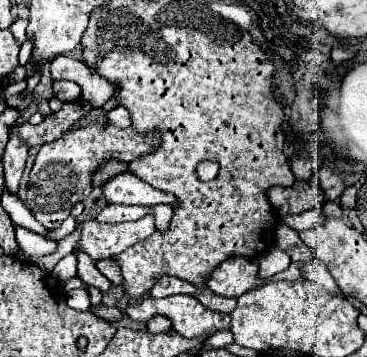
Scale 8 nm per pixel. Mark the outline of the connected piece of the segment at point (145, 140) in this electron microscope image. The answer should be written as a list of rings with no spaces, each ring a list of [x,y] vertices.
[[[93,122],[77,130],[71,130],[63,138],[41,146],[29,174],[25,204],[47,230],[55,230],[69,216],[71,208],[77,202],[83,202],[91,194],[93,174],[105,162],[109,162],[111,158],[119,162],[133,162],[139,156],[157,150],[159,144],[161,144],[161,134],[157,130],[151,134],[137,134],[131,126],[117,128],[113,124],[101,124],[101,122]]]

